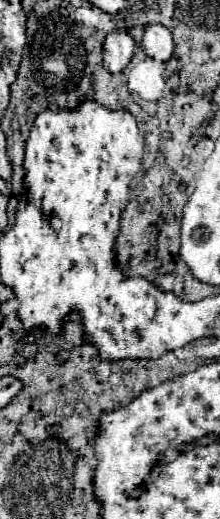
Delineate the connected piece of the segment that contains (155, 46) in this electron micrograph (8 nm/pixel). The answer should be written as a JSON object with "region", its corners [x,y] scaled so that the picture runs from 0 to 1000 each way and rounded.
{"region":[[[677,44],[659,52],[641,94],[659,98],[659,106],[695,110],[705,118],[759,118],[786,106],[777,60],[723,44]]]}

